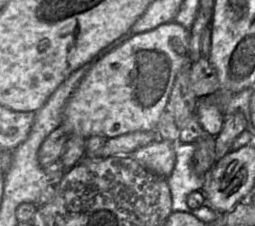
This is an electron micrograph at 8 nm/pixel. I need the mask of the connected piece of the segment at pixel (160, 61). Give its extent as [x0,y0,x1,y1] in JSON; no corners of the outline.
[62,21,190,139]

